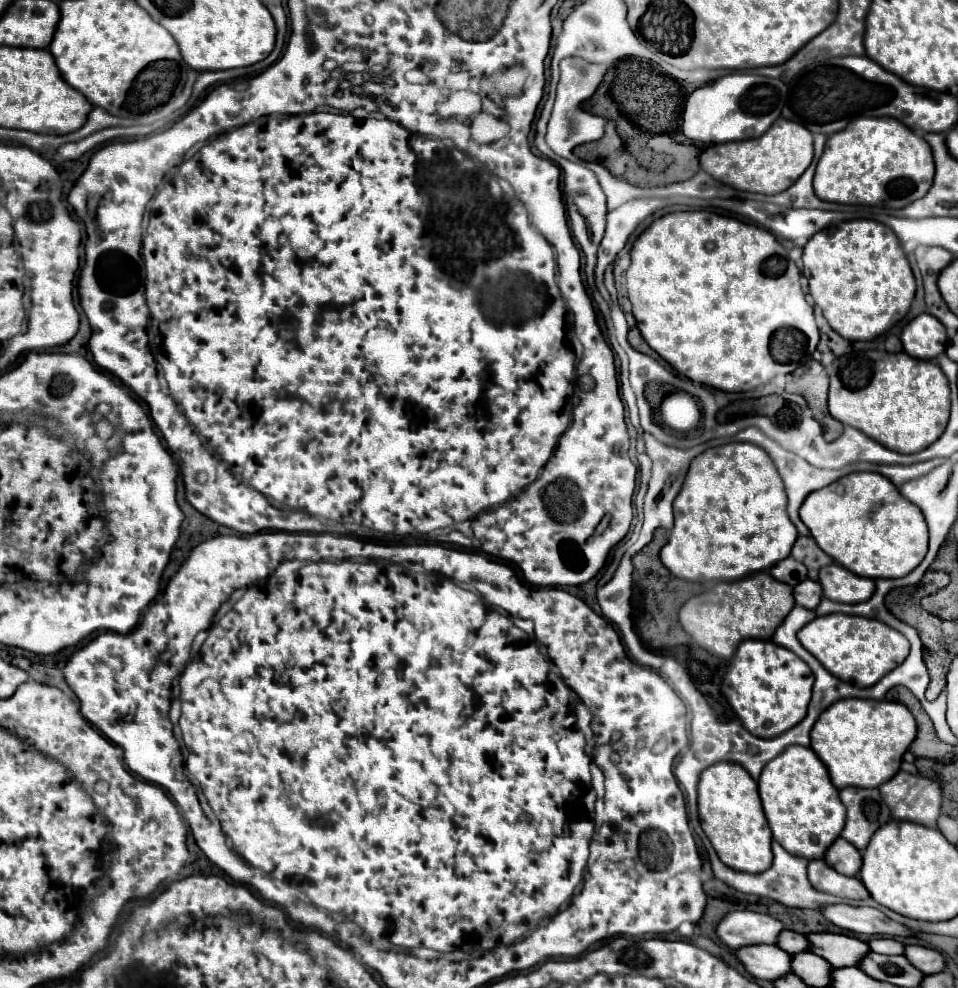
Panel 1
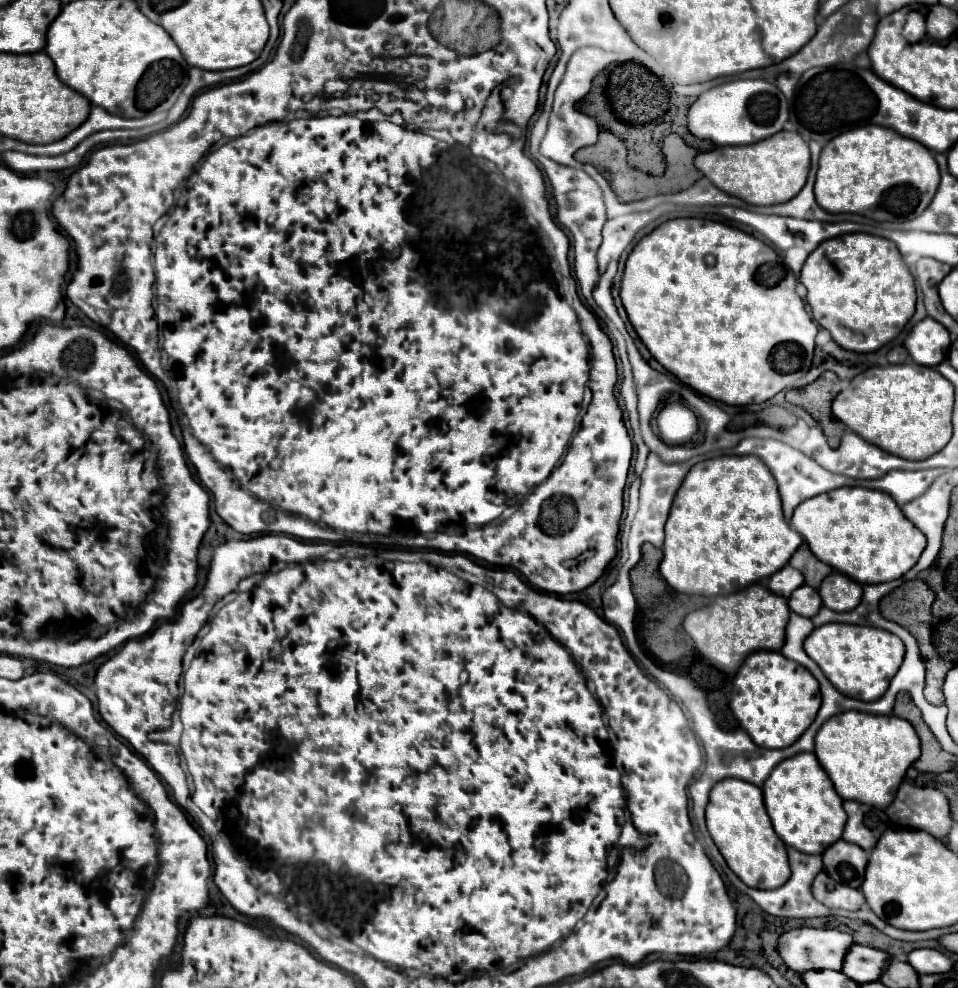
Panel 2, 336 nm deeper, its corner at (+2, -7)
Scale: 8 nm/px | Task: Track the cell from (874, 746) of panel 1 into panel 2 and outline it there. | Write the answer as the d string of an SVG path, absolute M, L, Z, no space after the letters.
M857 710L841 712L829 718L815 736L815 756L829 774L837 794L843 800L861 800L875 808L887 808L907 768L919 758L919 736L907 720L897 716L865 714Z

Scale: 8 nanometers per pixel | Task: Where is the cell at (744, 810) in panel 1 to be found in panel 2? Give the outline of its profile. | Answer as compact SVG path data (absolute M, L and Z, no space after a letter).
M725 778L713 786L707 804L707 828L727 866L751 888L779 888L789 880L789 862L785 844L775 834L763 804L763 792L751 782Z

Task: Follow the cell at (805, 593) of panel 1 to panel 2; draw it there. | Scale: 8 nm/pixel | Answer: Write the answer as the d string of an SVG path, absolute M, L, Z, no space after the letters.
M803 584L793 592L793 596L789 596L789 608L799 616L813 618L821 608L821 596L815 588Z

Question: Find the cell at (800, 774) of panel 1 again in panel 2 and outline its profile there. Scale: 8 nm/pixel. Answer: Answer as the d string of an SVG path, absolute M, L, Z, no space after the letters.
M801 752L777 764L771 776L765 780L763 798L773 828L787 846L803 854L823 854L829 844L841 840L847 822L843 800L835 792L833 782L813 752Z

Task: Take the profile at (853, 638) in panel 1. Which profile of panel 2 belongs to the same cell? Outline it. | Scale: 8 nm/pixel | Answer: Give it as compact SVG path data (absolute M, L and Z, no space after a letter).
M823 624L807 636L805 652L817 662L817 666L841 694L871 702L881 698L889 688L891 678L897 674L903 662L905 646L895 634L873 626Z

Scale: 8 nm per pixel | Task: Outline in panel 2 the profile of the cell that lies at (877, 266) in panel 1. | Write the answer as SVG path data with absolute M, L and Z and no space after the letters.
M845 234L836 238L825 240L825 244L817 246L807 262L803 264L801 284L807 288L807 302L811 306L813 318L831 332L833 340L853 352L875 352L889 340L893 340L905 324L911 320L915 312L915 282L897 252L897 246L881 236L873 234Z

